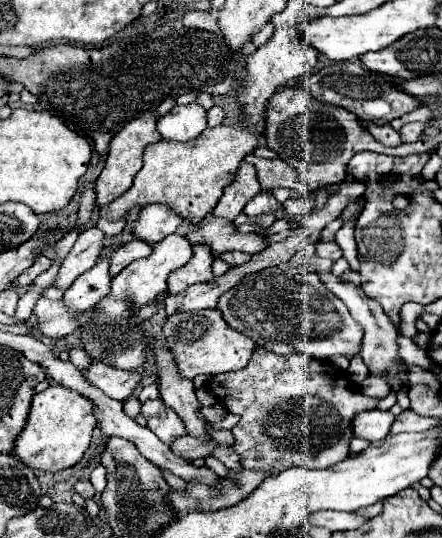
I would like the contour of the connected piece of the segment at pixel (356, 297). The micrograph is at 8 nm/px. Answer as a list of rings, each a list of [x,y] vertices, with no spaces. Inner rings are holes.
[[[316,272],[316,276],[322,280],[322,284],[334,294],[338,296],[350,310],[350,314],[354,316],[354,320],[364,328],[364,340],[362,340],[362,358],[366,362],[366,366],[370,368],[370,374],[382,374],[382,376],[394,376],[400,374],[402,382],[408,378],[406,372],[402,372],[398,368],[398,330],[394,324],[390,324],[390,318],[384,314],[382,306],[376,300],[370,300],[370,296],[366,296],[366,292],[362,292],[362,286],[356,286],[348,280],[344,280],[342,276],[334,276],[332,272]]]

